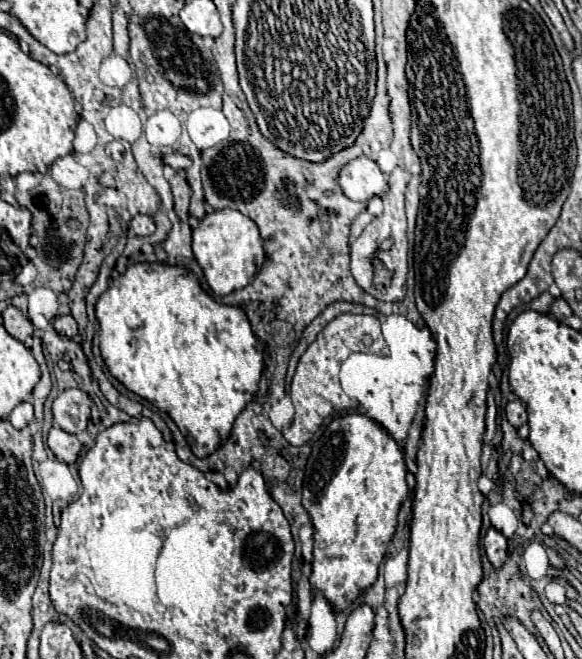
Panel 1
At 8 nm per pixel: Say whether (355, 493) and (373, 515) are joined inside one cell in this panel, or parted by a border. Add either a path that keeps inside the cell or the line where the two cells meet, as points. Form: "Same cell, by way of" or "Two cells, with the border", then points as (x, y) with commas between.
Same cell, by way of (363, 499)

